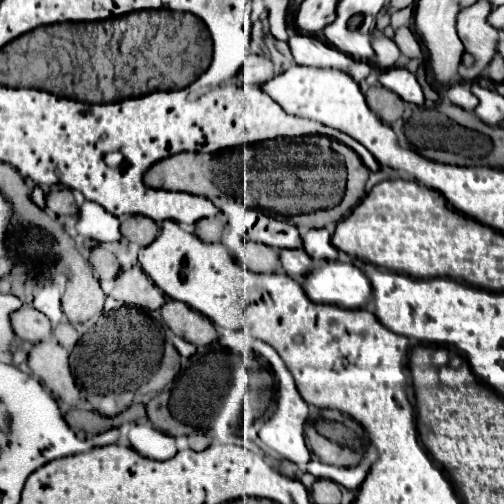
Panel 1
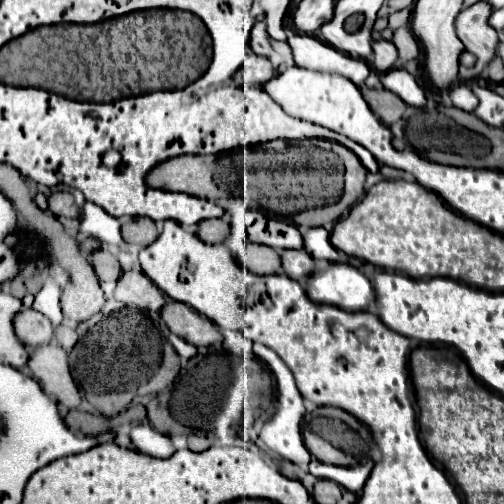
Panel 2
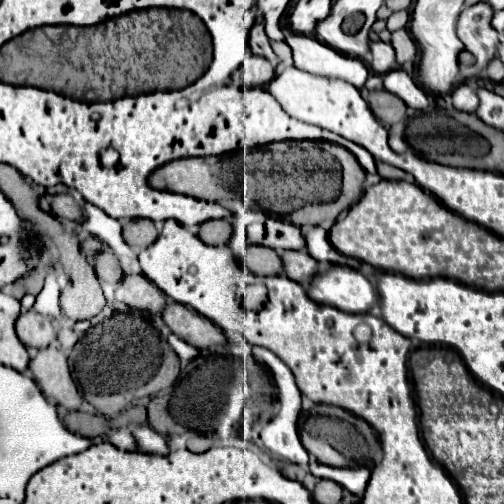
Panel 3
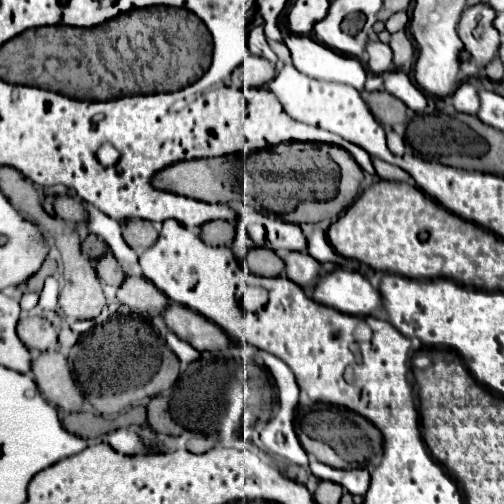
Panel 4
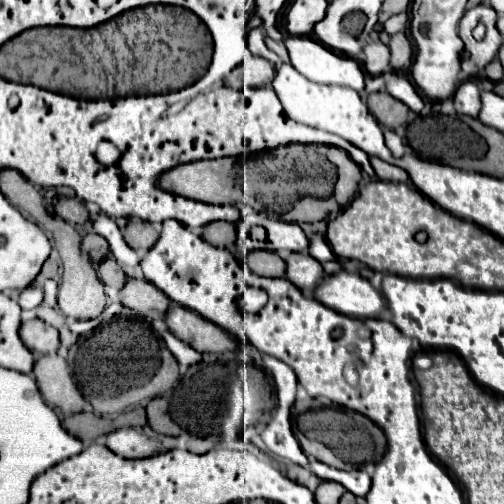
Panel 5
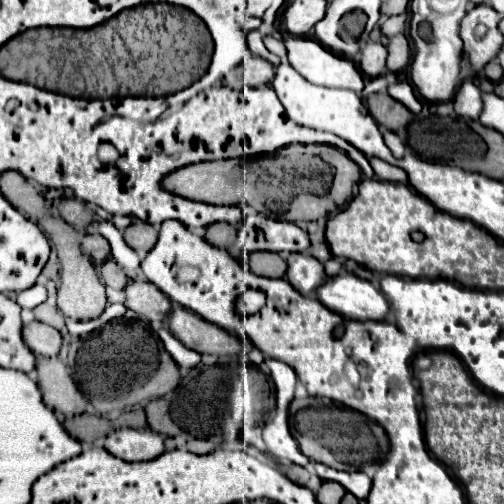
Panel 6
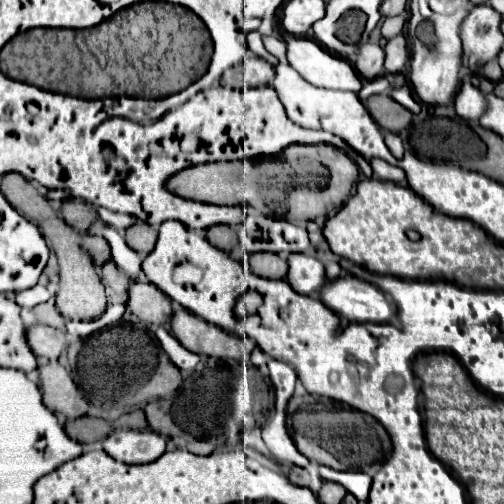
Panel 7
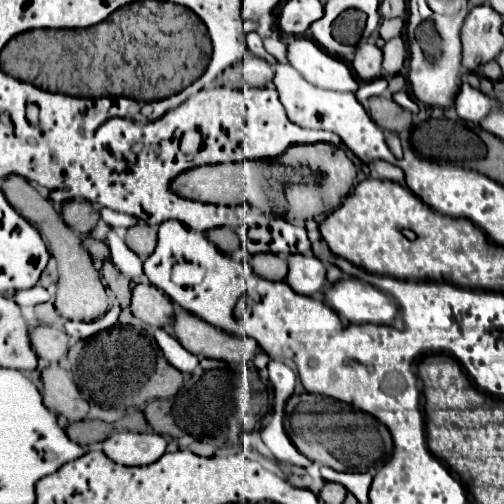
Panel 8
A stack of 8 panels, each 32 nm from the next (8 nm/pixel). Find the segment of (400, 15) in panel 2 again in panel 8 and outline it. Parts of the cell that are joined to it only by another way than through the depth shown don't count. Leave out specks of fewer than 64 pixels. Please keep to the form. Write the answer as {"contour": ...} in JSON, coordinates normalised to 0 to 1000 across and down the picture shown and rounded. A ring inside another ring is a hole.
{"contour":[[[774,36],[774,40],[762,40],[754,48],[754,71],[762,79],[774,79],[774,75],[786,75],[798,67],[798,56],[802,56],[802,36]]]}

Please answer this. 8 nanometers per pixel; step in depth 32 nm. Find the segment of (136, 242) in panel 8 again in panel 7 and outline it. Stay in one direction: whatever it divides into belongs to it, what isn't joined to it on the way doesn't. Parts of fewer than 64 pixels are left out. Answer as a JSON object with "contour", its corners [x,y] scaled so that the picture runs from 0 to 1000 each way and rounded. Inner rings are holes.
{"contour":[[[274,437],[250,456],[250,484],[258,484],[258,492],[270,500],[286,500],[286,504],[302,500],[310,472],[313,472],[313,460],[282,437]]]}

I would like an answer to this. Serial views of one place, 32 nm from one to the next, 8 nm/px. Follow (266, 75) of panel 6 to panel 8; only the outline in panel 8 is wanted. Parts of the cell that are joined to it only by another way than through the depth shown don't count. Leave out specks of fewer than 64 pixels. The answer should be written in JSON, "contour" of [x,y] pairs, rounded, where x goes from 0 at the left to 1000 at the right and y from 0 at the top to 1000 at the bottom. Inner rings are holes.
{"contour":[[[492,107],[484,119],[480,119],[480,131],[476,131],[476,147],[484,155],[484,167],[492,175],[516,175],[516,171],[528,171],[532,163],[540,163],[544,155],[544,139],[540,131],[512,115],[512,111],[500,111]]]}

